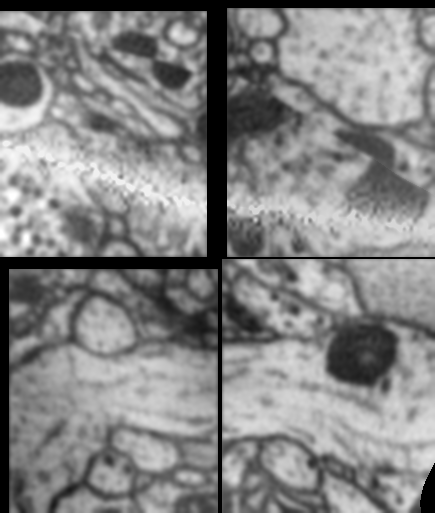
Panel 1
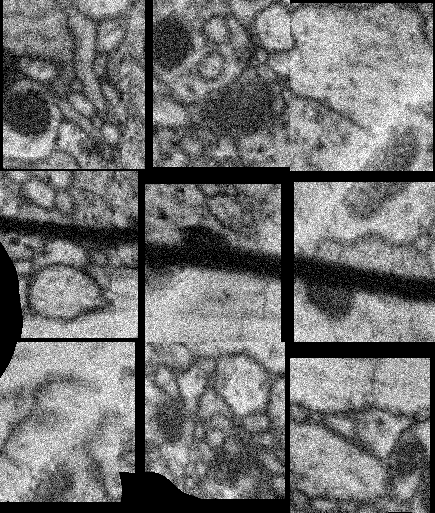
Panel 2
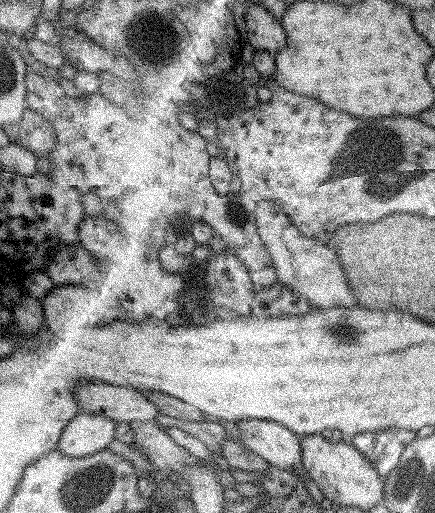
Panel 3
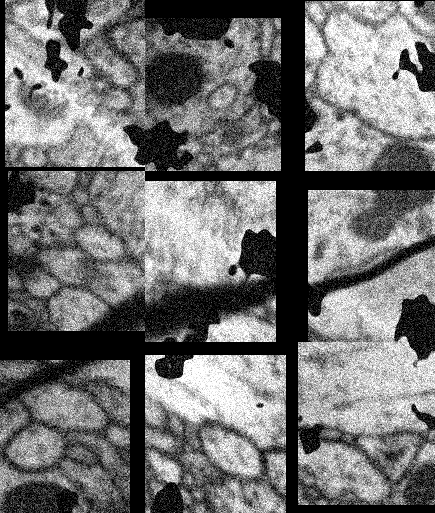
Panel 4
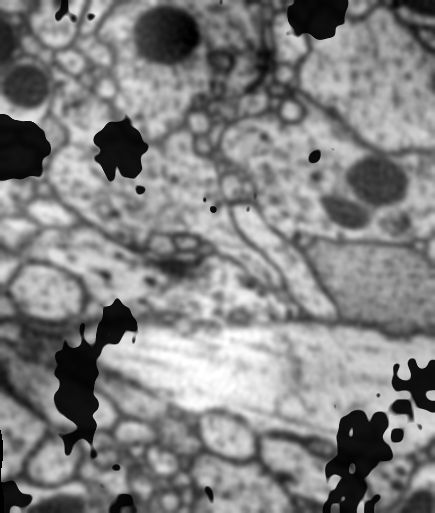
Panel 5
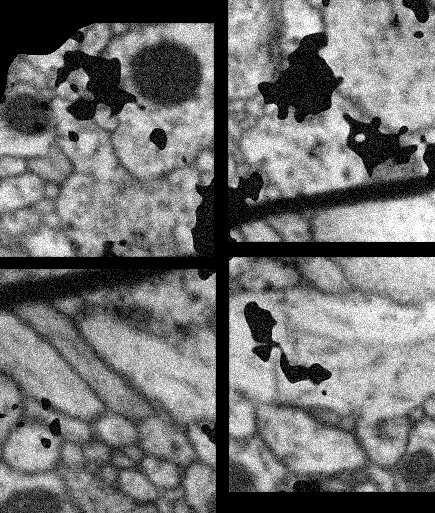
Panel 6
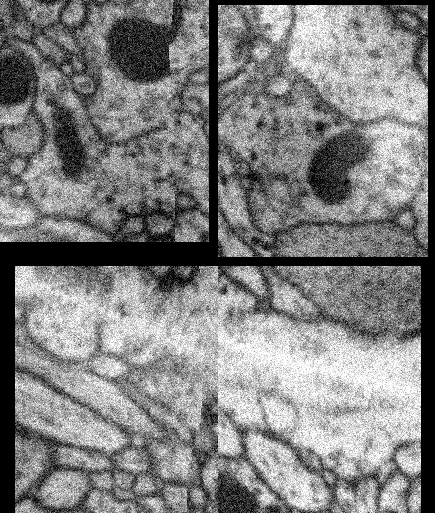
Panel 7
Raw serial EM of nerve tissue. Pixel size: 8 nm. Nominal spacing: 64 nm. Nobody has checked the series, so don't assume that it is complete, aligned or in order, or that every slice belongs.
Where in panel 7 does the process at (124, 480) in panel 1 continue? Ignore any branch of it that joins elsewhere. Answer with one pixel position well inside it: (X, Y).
(61, 489)

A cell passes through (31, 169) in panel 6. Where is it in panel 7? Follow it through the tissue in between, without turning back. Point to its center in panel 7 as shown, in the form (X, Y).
(27, 141)

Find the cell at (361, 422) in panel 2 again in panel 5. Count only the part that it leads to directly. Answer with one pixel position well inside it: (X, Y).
(387, 479)

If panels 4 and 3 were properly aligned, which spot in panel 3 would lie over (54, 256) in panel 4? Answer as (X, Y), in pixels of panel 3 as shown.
(48, 251)

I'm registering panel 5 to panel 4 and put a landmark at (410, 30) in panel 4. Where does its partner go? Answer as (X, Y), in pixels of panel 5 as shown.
(395, 18)

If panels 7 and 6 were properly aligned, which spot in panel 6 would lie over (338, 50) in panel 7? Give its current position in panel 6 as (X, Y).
(374, 54)

